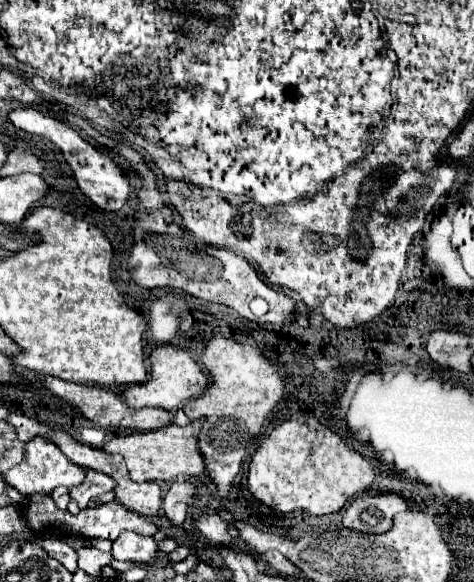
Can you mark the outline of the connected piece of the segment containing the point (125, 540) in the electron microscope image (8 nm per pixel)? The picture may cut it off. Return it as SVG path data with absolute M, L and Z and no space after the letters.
M121 532L117 540L113 540L113 558L115 560L133 560L147 562L155 556L157 544L151 536L141 536L135 532Z

